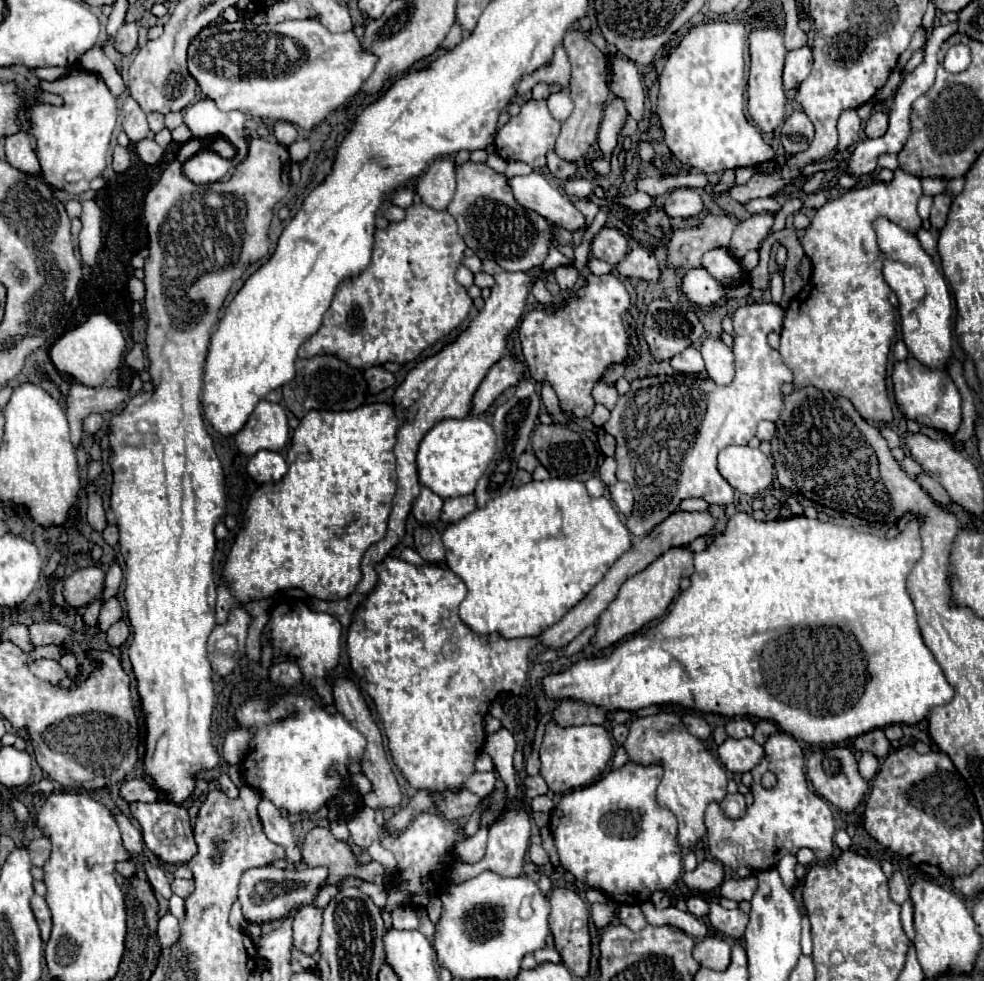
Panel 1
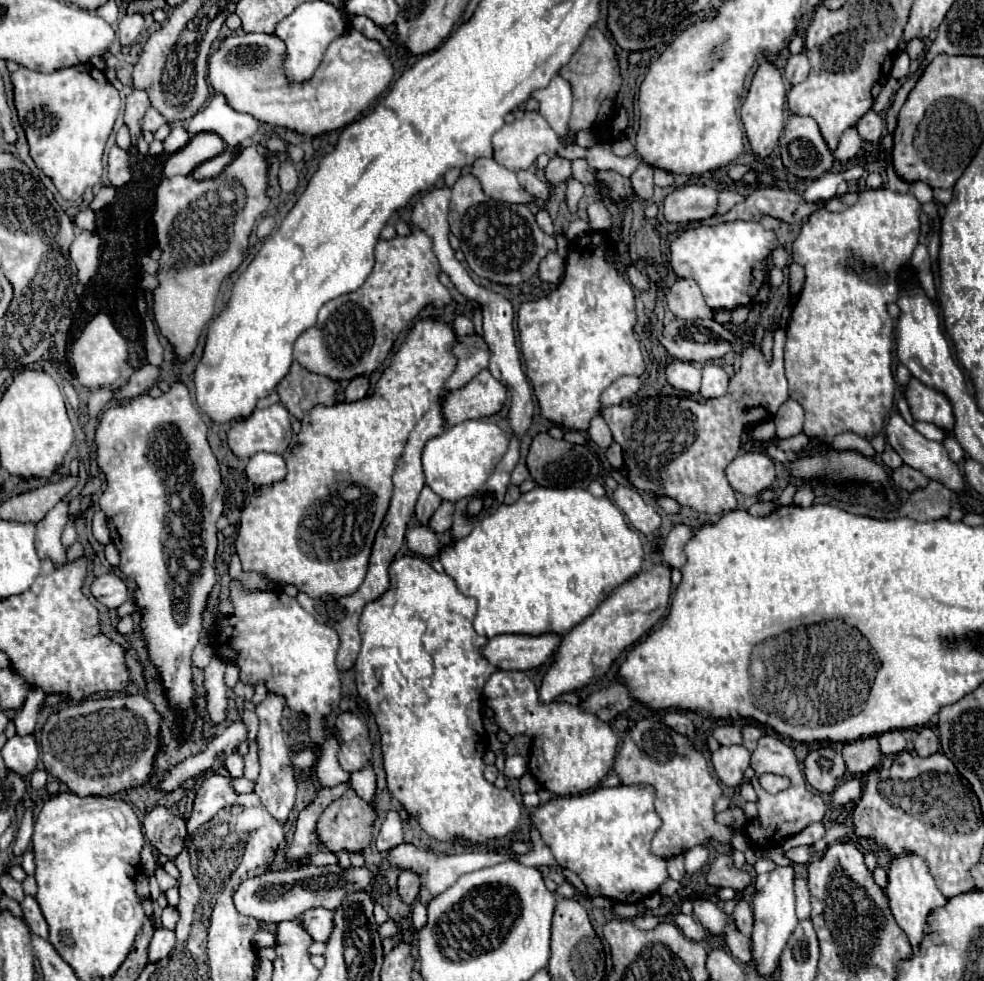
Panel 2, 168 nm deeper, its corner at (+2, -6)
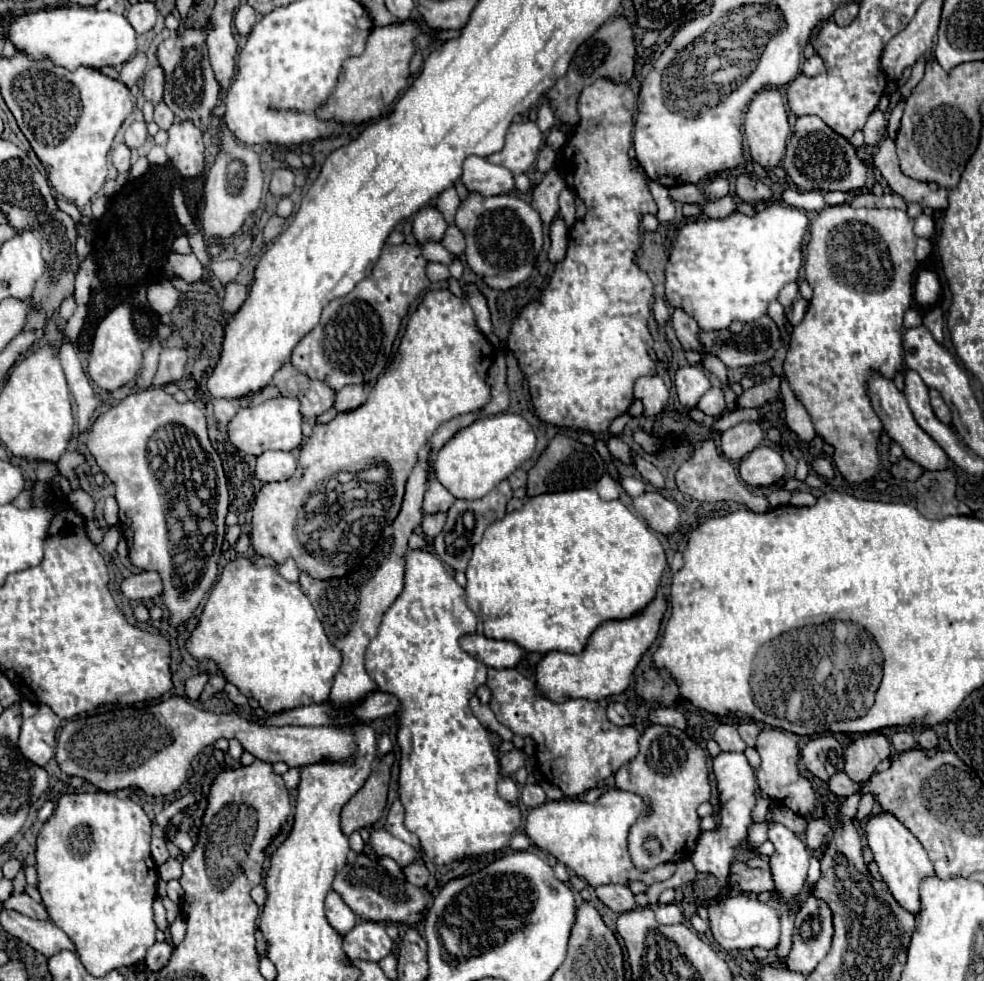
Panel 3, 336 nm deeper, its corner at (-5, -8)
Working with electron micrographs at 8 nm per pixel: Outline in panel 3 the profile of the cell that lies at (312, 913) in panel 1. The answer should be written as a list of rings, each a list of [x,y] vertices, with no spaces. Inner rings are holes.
[[[331,891],[325,899],[325,917],[339,935],[345,935],[357,923],[357,917],[351,913],[351,909],[341,901],[341,897],[335,891]]]

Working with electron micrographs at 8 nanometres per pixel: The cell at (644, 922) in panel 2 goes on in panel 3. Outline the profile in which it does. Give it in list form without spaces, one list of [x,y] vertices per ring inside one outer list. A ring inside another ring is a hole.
[[[669,903],[669,905],[657,905],[655,907],[655,919],[661,925],[673,925],[673,923],[681,923],[683,915],[681,915],[677,905]]]

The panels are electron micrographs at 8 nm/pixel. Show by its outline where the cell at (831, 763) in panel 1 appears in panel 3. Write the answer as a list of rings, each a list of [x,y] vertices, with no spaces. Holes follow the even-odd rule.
[[[823,735],[823,737],[811,739],[803,747],[801,759],[803,759],[805,767],[825,783],[829,781],[829,777],[843,771],[843,765],[845,765],[843,749],[833,735]]]

